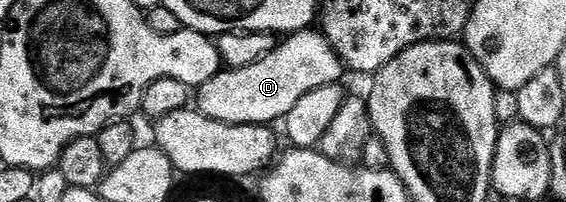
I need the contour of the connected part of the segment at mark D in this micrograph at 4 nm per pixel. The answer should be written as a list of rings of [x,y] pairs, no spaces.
[[[315,28],[299,30],[284,37],[275,50],[265,56],[265,60],[249,64],[249,68],[220,69],[213,80],[198,87],[197,109],[213,120],[234,126],[275,124],[287,117],[289,108],[293,108],[293,104],[297,104],[305,92],[336,85],[342,74],[345,74],[343,62],[323,39],[322,33]]]

